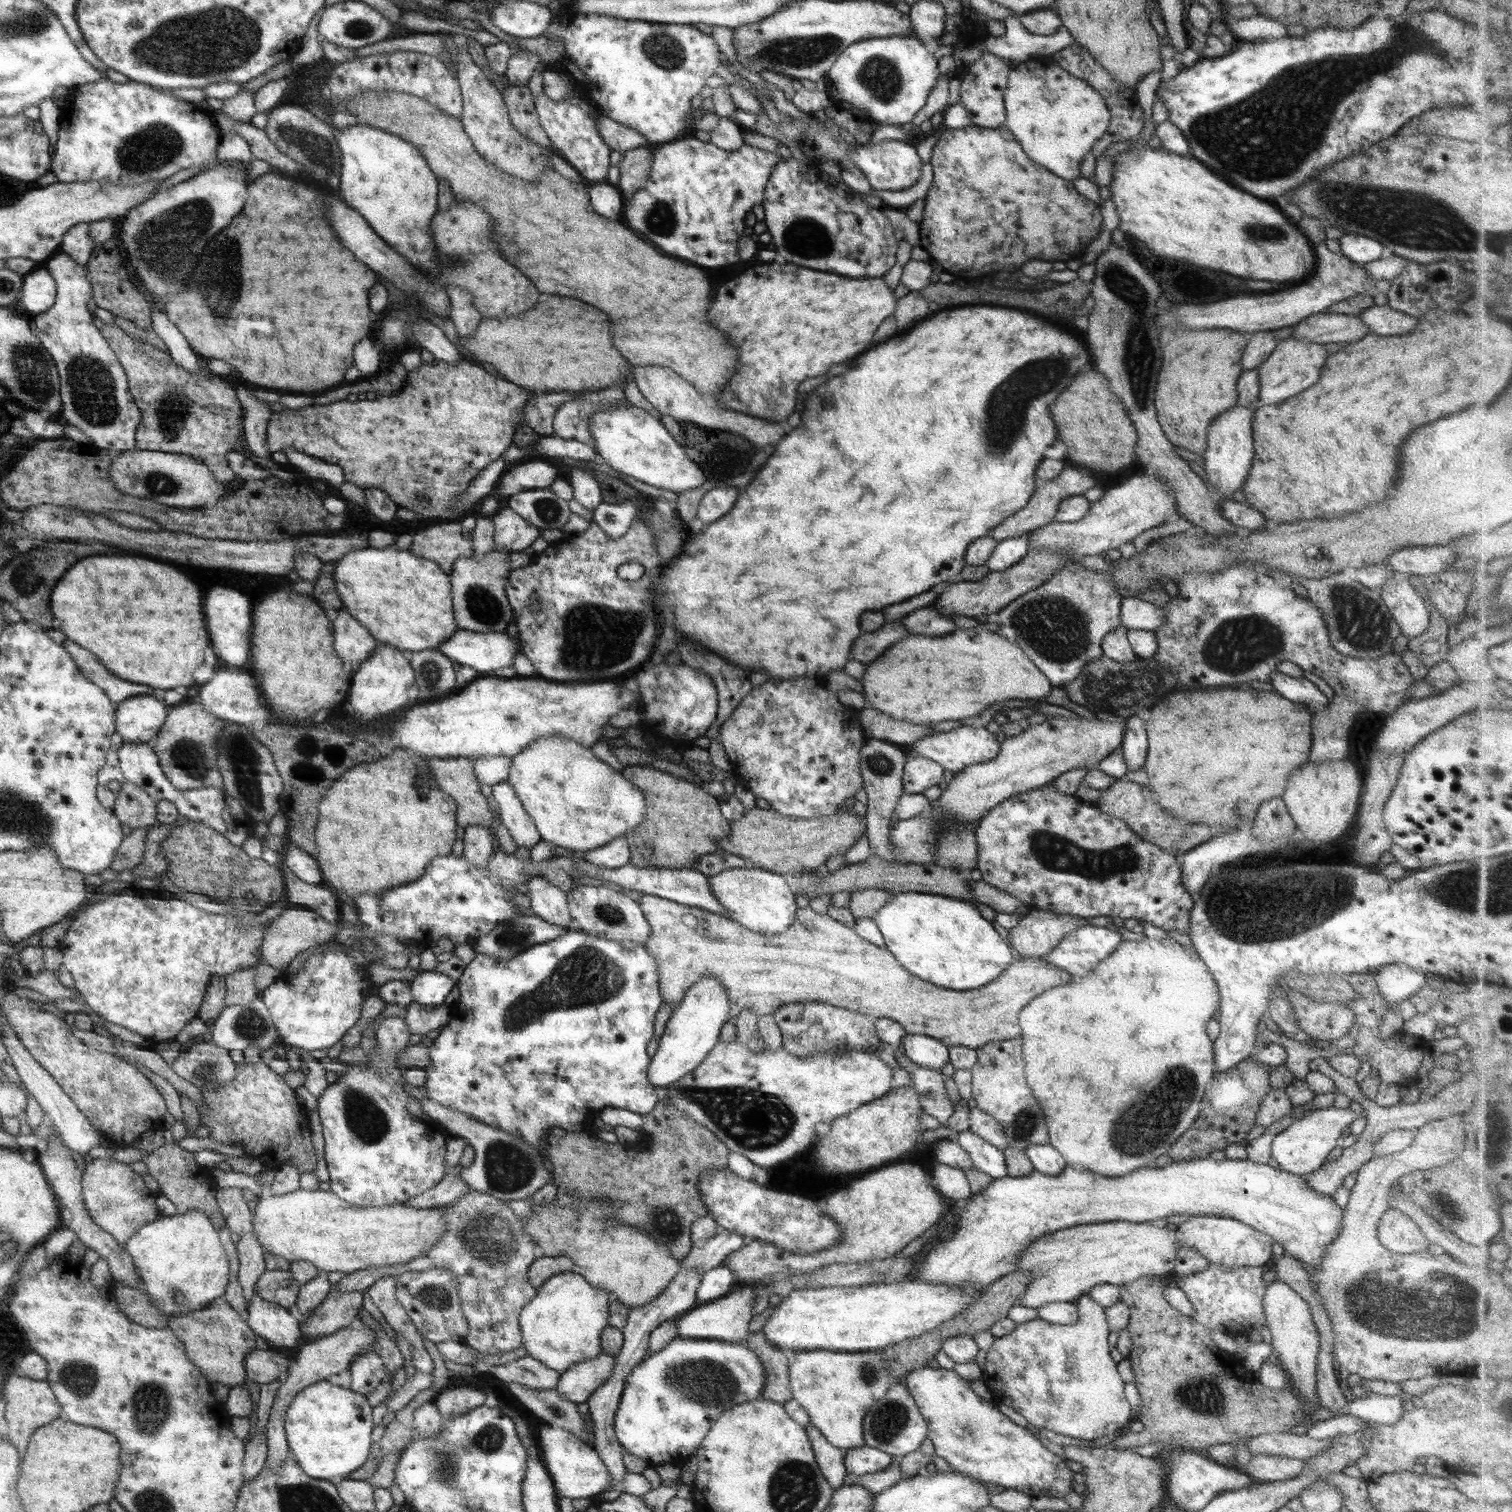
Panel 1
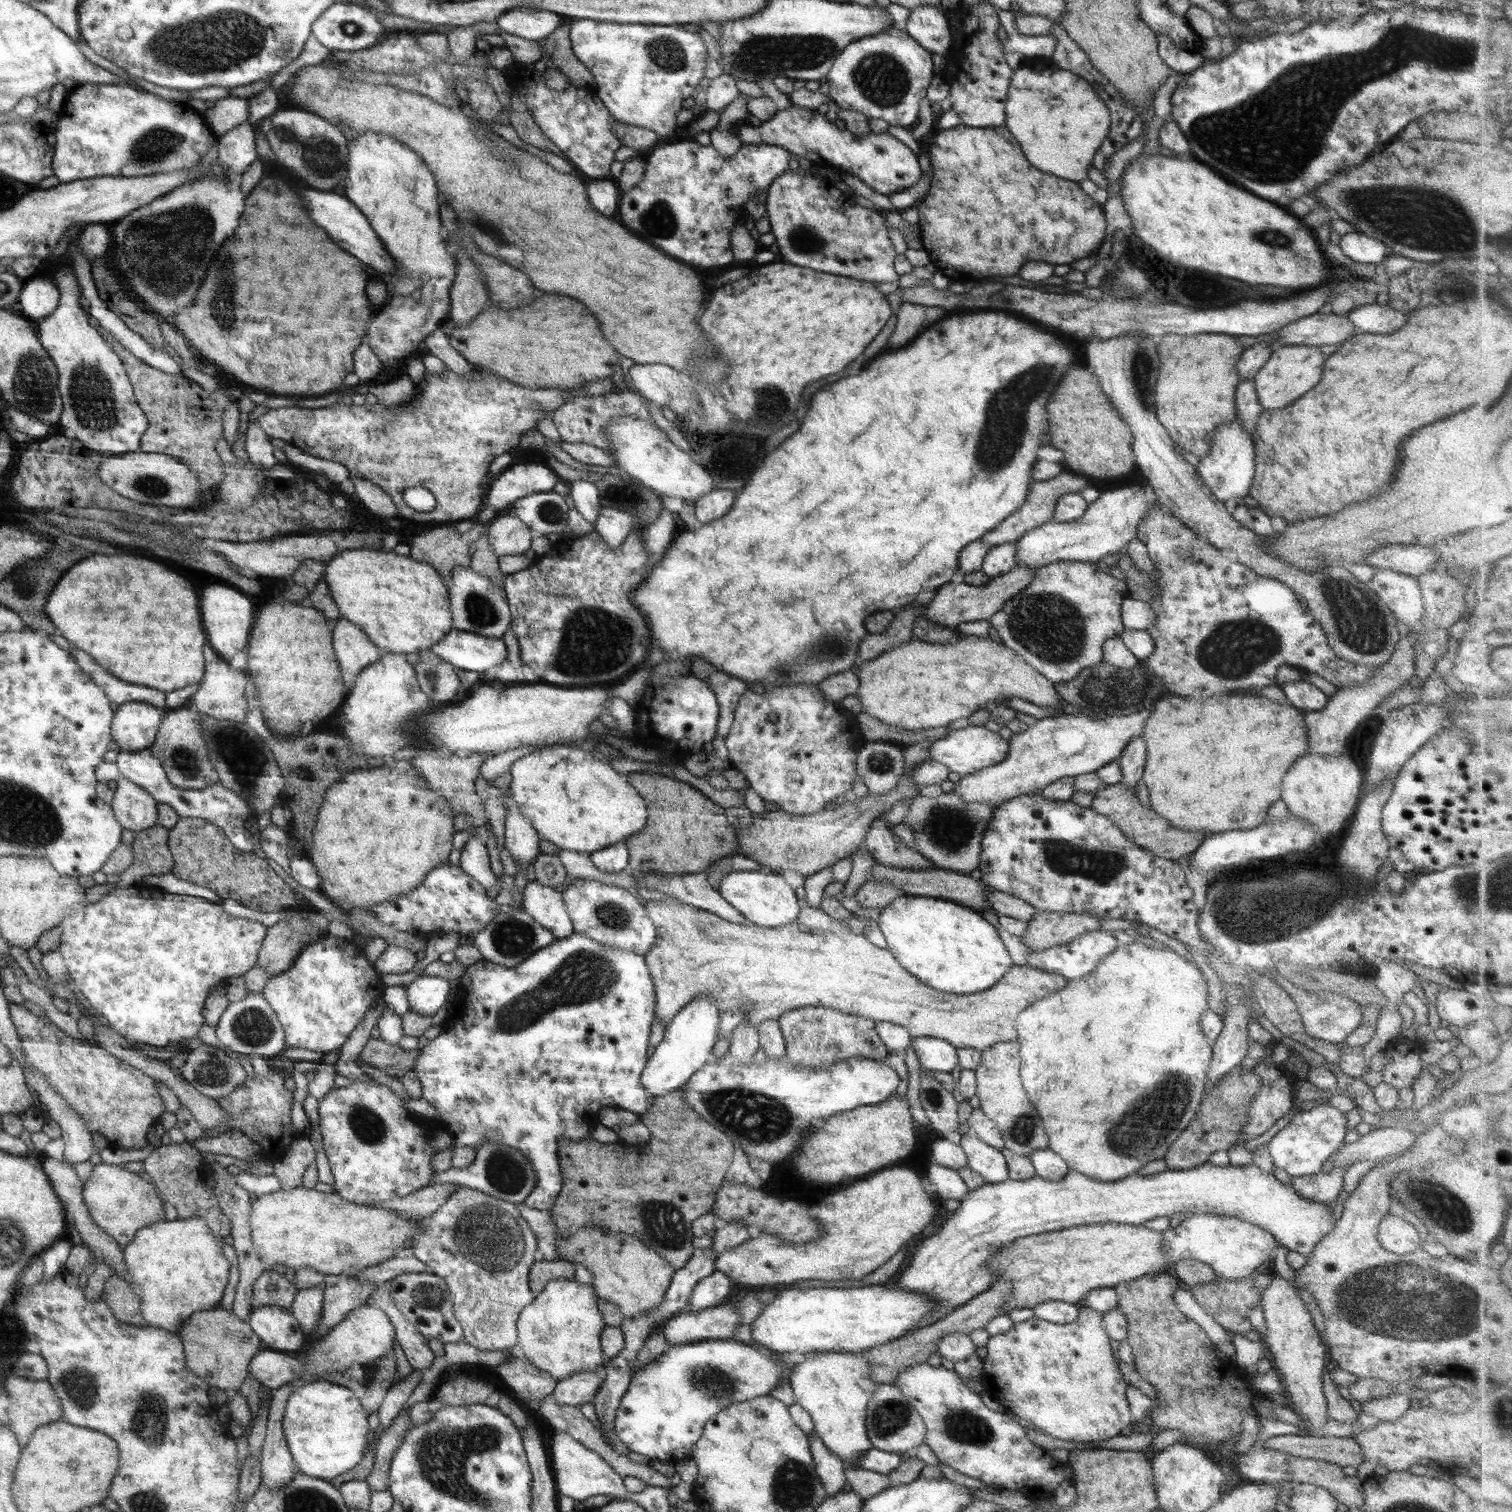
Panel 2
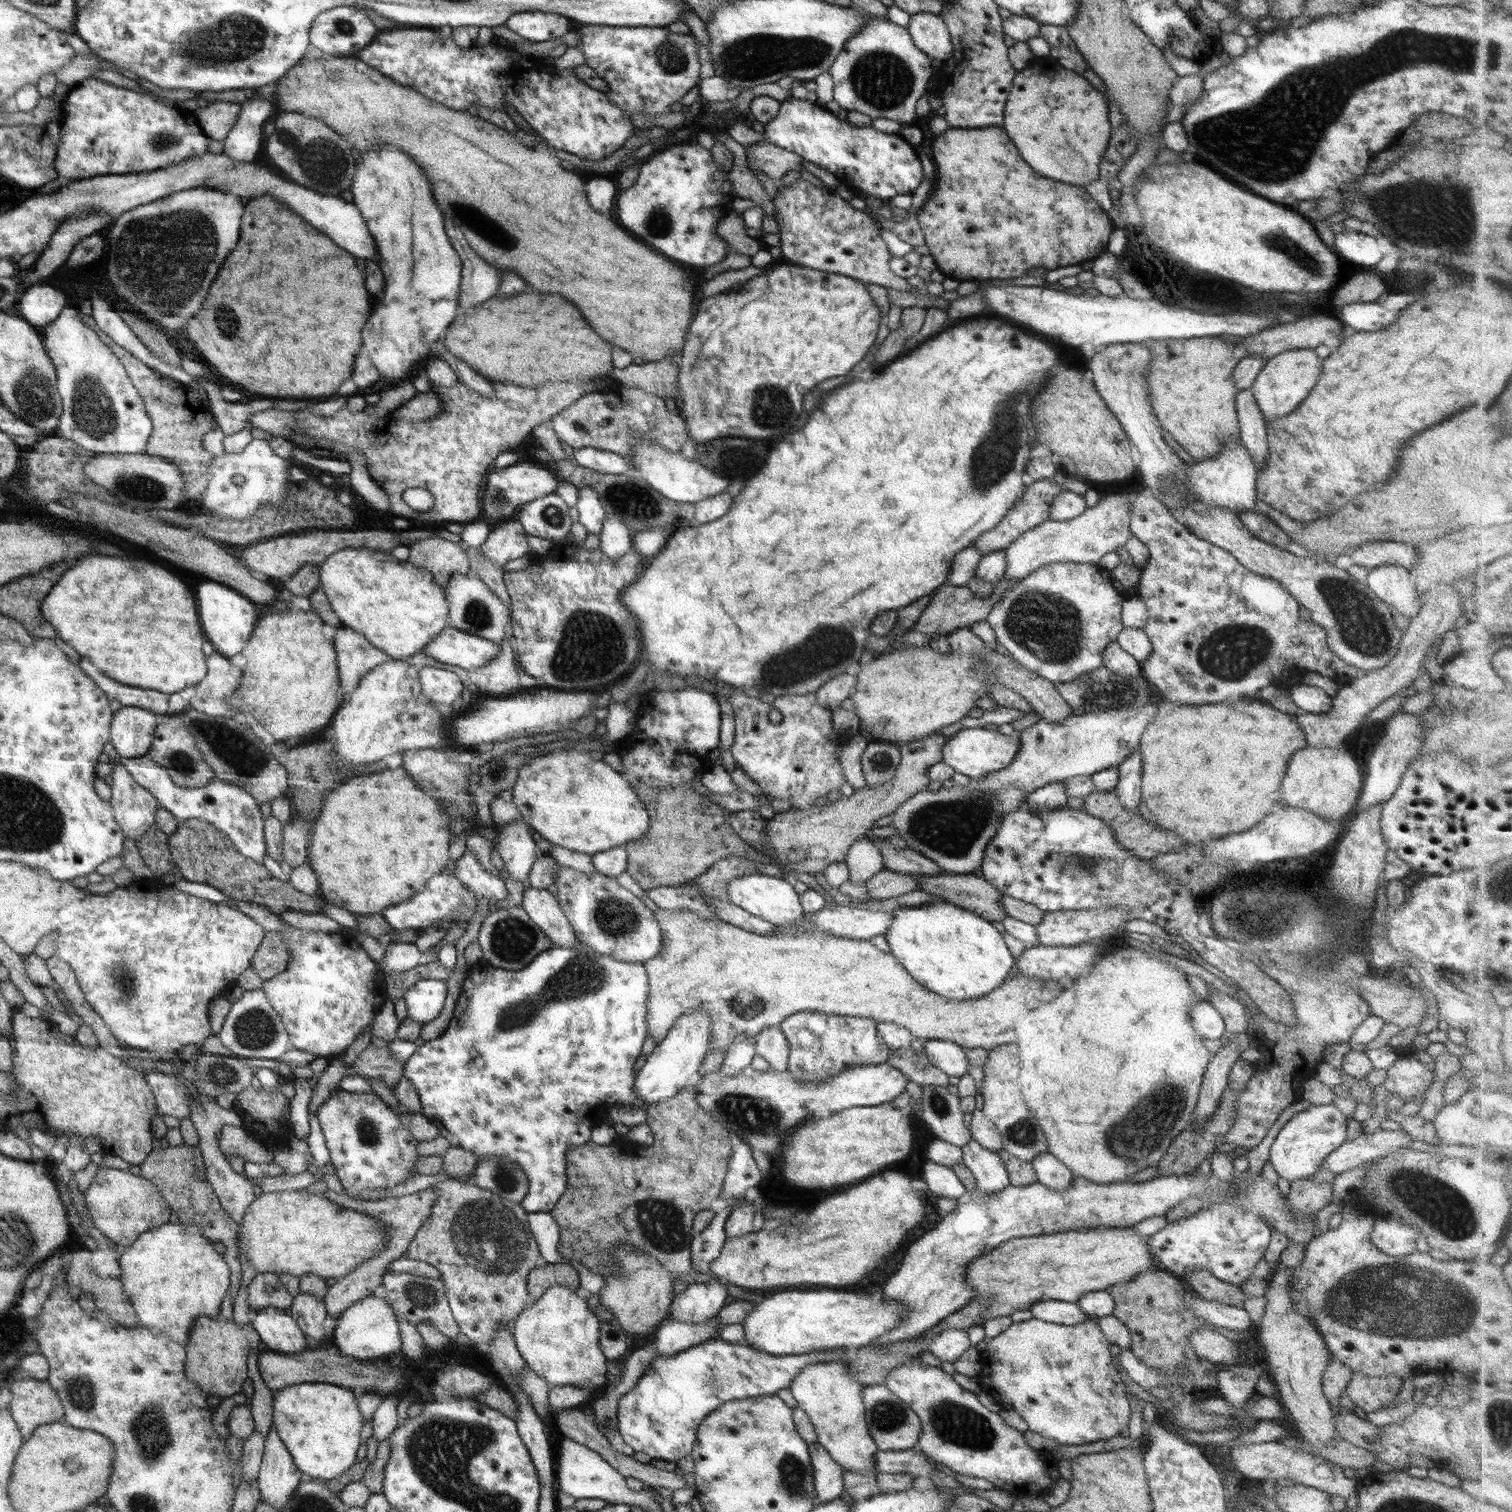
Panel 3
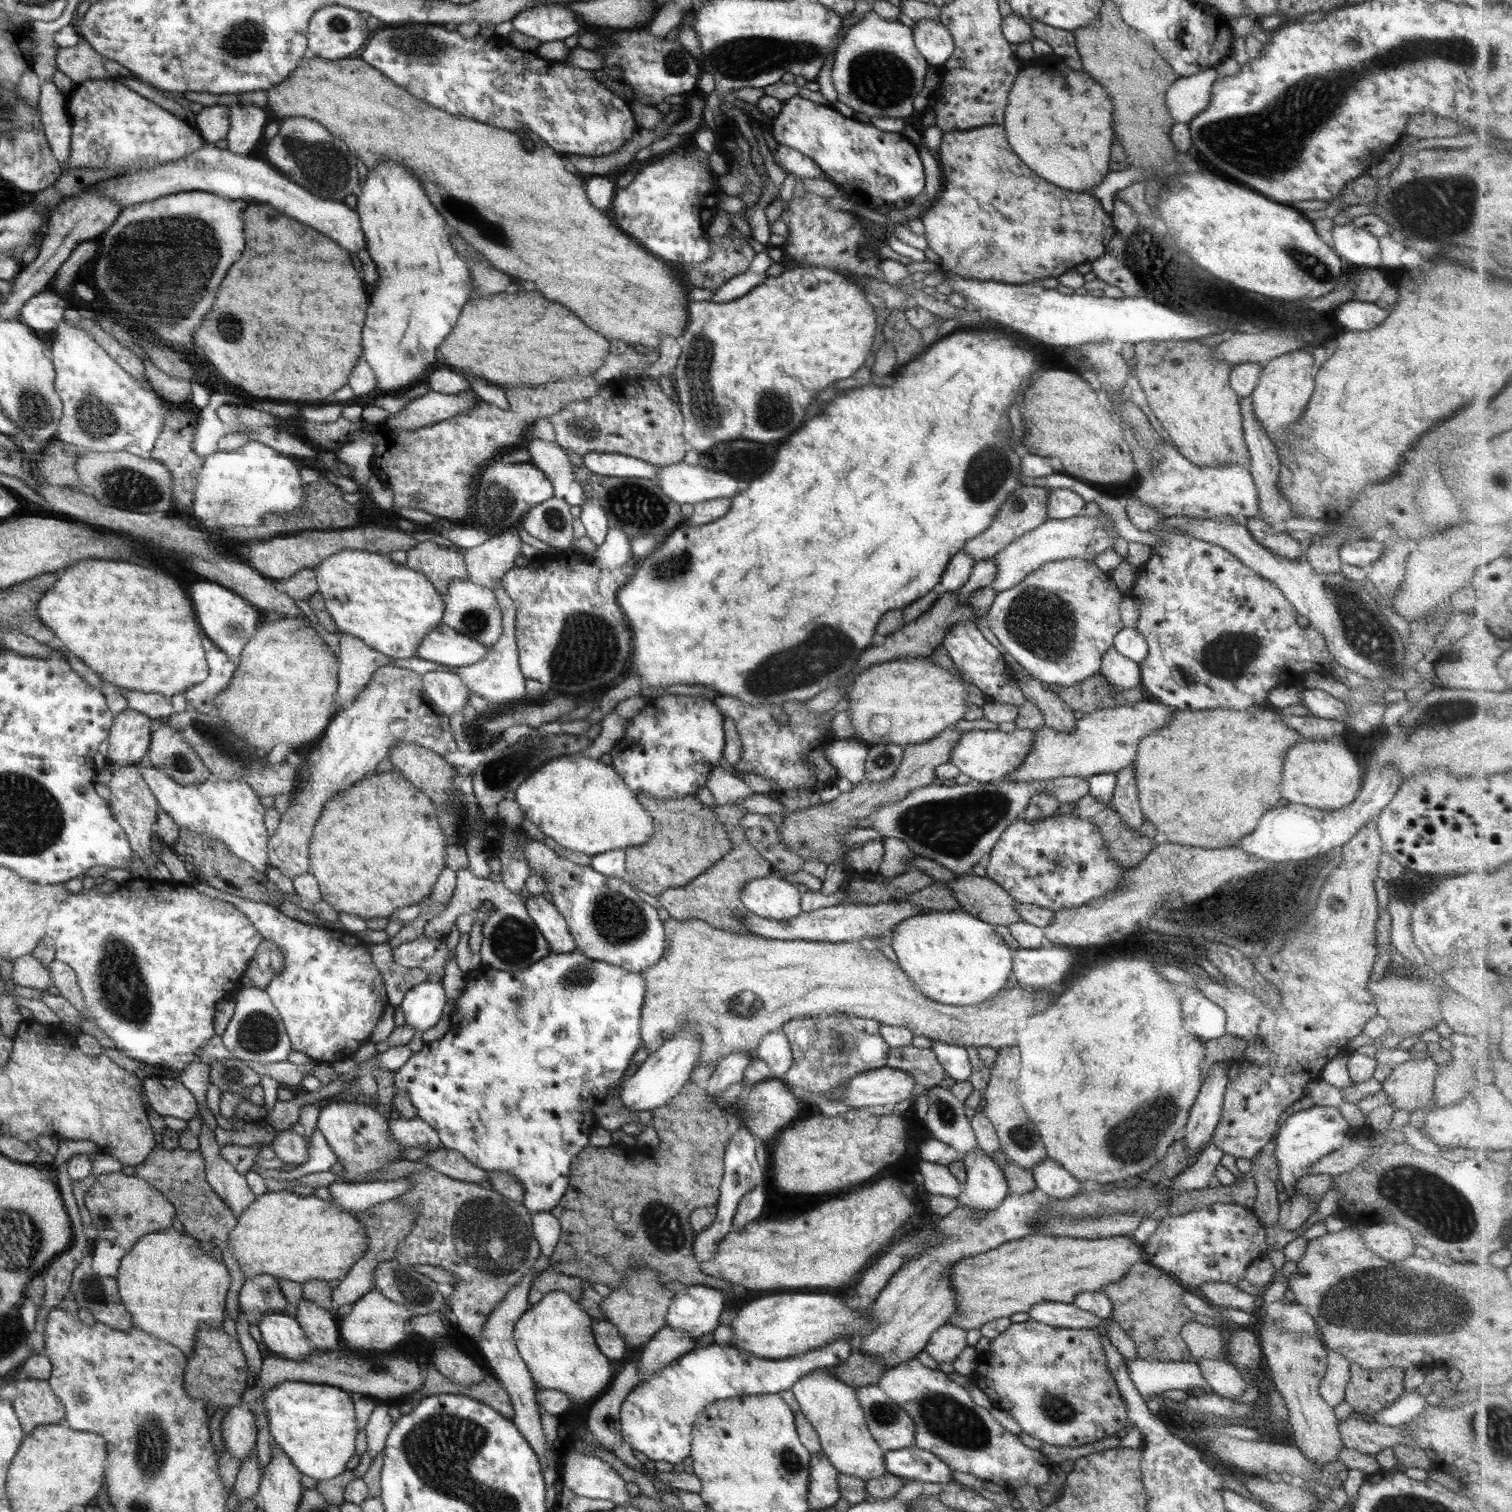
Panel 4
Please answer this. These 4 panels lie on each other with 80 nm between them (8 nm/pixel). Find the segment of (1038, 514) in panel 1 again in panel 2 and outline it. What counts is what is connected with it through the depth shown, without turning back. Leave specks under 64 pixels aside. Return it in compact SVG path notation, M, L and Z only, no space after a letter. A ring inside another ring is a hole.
M1064 470L1060 475L1044 481L1031 481L1030 490L1026 497L1026 502L1007 516L996 528L982 538L984 546L994 548L994 546L1002 546L1002 544L1016 543L1018 539L1026 535L1030 529L1036 528L1038 525L1050 522L1053 520L1056 501L1066 494L1080 493L1084 488L1088 487L1090 478L1084 478L1080 474L1074 474L1072 471Z

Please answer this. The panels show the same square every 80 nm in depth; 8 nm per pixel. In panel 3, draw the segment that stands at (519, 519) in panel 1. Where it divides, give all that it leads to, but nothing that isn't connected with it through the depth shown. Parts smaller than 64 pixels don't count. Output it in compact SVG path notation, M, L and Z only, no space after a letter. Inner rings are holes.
M516 518L502 521L491 528L490 536L479 547L480 554L488 557L502 570L508 560L520 558L530 553L525 528Z

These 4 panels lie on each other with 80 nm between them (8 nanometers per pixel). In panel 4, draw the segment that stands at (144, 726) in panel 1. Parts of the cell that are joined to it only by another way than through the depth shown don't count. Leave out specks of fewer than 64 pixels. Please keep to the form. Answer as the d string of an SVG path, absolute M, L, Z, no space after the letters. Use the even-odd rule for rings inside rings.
M126 709L117 714L117 718L114 719L114 726L110 727L110 745L106 756L109 767L114 769L122 766L136 766L140 763L144 754L148 753L152 742L150 724L152 724L152 719L146 713L137 710Z

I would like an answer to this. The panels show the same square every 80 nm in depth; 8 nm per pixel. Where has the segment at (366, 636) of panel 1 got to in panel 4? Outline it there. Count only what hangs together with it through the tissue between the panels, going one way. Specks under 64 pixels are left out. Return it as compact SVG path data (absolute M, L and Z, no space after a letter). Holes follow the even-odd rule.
M348 633L339 634L338 660L340 661L340 686L338 700L344 709L352 704L359 692L368 685L372 673L381 666L390 665L393 658L370 648L364 641Z

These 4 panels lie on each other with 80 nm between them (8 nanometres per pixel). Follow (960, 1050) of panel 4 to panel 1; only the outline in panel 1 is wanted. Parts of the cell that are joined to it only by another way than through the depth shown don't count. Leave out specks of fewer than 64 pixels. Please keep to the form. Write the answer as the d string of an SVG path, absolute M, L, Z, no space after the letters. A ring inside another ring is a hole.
M906 1033L899 1048L912 1062L926 1068L941 1070L944 1064L949 1063L948 1046L930 1036Z

